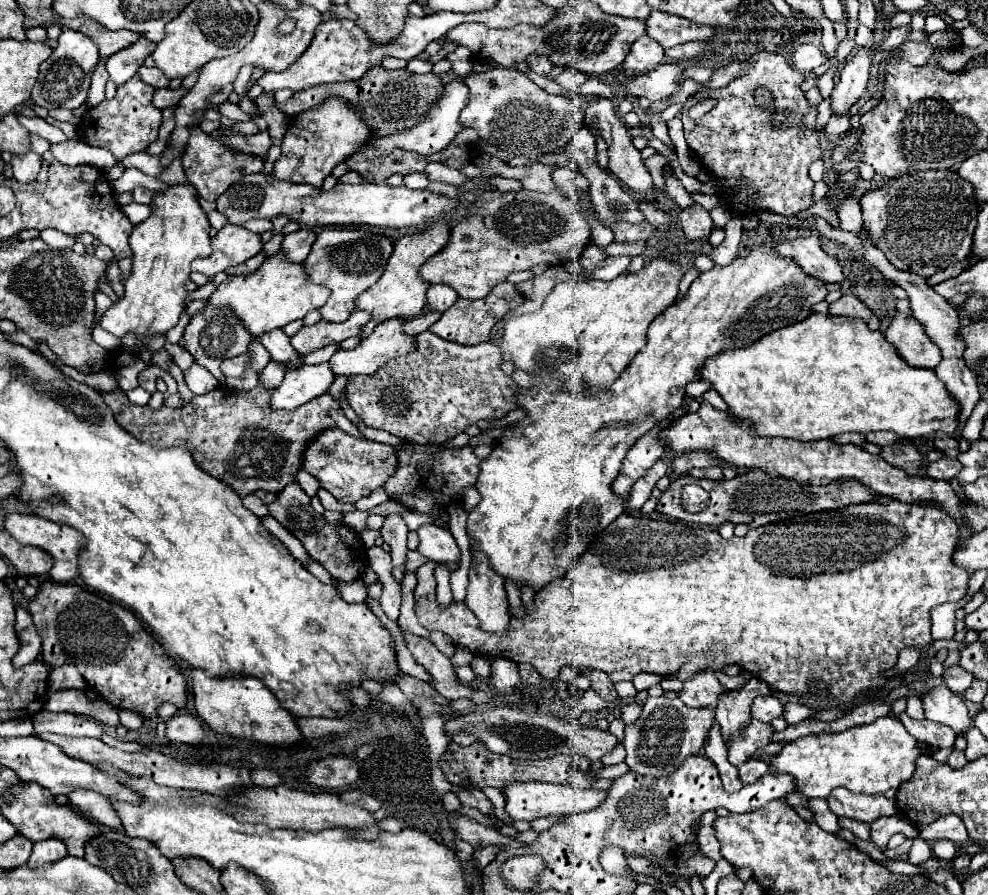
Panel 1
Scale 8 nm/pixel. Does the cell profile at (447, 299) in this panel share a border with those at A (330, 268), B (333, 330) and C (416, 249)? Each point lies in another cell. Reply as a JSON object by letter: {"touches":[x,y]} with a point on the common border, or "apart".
{"A":"apart","B":"apart","C":{"touches":[426,296]}}

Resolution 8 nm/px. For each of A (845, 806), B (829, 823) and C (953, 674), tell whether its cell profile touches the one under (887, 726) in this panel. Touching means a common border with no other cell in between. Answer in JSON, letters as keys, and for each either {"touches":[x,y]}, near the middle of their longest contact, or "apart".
{"A":{"touches":[854,792]},"B":{"touches":[817,798]},"C":"apart"}

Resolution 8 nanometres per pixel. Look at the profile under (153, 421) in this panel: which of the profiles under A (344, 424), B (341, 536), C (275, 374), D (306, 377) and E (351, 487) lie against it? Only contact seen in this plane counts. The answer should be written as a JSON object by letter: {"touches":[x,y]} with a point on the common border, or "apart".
{"A":{"touches":[332,417]},"B":{"touches":[286,486]},"C":{"touches":[264,388]},"D":{"touches":[295,407]},"E":{"touches":[312,440]}}

